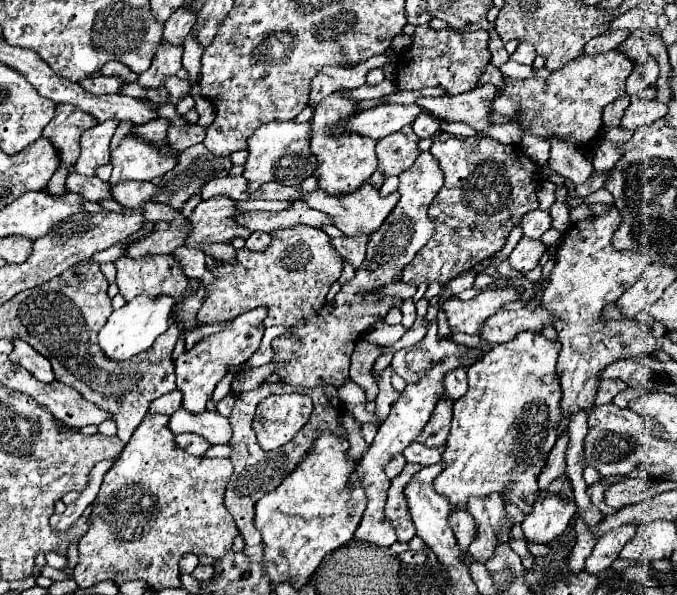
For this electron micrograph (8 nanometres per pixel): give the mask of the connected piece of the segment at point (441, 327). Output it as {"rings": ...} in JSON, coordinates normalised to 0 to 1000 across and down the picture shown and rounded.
{"rings":[[[656,494],[650,499],[650,518],[645,528],[645,536],[647,536],[647,565],[654,570],[660,570],[662,563],[665,561],[665,551],[663,546],[660,545],[660,534],[657,523],[654,521],[654,508],[660,503]]]}

